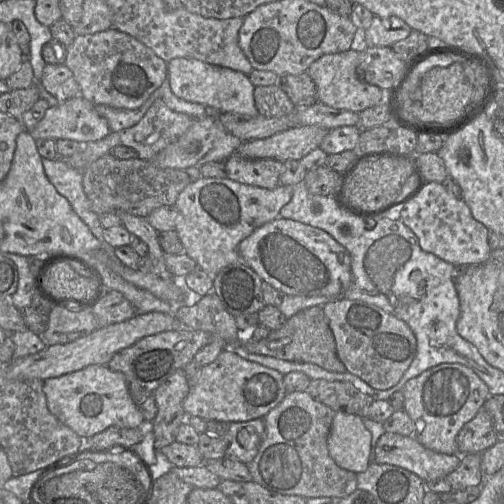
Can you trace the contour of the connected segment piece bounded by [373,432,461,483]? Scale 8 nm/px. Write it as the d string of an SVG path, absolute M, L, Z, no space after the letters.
M384 432L379 438L373 461L402 467L419 476L425 483L446 478L460 464L460 454L443 454L423 446L414 436Z

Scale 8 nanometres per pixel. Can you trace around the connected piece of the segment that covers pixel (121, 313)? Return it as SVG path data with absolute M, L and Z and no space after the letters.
M108 291L92 312L98 327L123 322L137 314L133 305L118 291Z

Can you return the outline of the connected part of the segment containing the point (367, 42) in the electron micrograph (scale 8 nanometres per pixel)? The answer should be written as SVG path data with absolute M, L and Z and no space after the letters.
M374 16L371 25L360 33L358 45L366 47L392 47L404 40L412 29L400 18Z

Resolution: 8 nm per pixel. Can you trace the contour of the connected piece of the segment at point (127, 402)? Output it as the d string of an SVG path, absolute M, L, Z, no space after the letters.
M89 365L81 370L44 380L43 391L49 411L84 441L112 426L142 428L145 422L140 406L129 394L124 374L111 370L107 365Z

